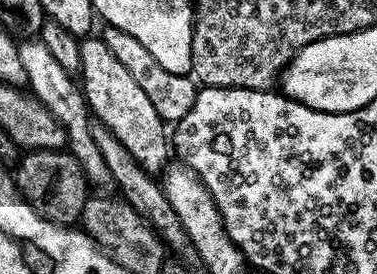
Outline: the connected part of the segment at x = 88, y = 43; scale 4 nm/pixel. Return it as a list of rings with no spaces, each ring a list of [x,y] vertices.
[[[87,38],[80,43],[81,52],[81,87],[83,97],[87,100],[87,107],[91,109],[92,117],[103,124],[133,154],[133,158],[150,174],[159,174],[168,167],[167,152],[169,156],[169,128],[157,114],[153,102],[149,102],[145,90],[137,86],[133,74],[117,62],[113,50],[109,50],[102,38]]]

